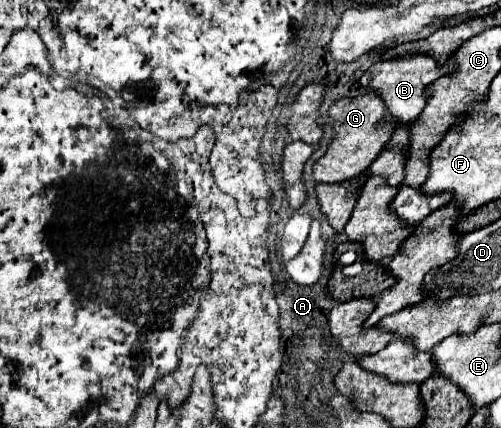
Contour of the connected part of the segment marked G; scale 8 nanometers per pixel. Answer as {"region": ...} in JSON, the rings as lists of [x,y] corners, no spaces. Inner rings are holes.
{"region":[[[367,92],[365,96],[357,96],[357,98],[343,98],[339,102],[335,102],[329,110],[331,120],[335,124],[337,130],[337,138],[331,142],[329,152],[315,162],[313,166],[313,176],[317,182],[343,182],[349,178],[355,178],[363,172],[363,168],[367,168],[367,164],[371,164],[371,160],[375,160],[375,156],[379,156],[379,148],[383,148],[383,144],[387,144],[387,140],[391,140],[391,132],[403,124],[395,124],[395,120],[391,120],[391,116],[387,116],[387,108],[383,108],[383,100],[379,100],[379,96],[375,96],[375,92]],[[379,120],[387,120],[387,124],[383,124],[383,128],[379,128]]]}

